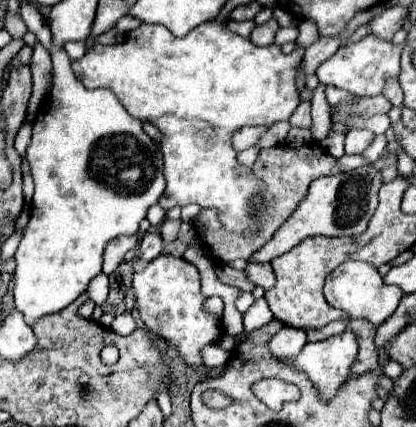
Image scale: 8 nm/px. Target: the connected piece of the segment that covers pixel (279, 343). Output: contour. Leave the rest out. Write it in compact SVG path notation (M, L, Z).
M284 326L268 343L270 351L279 359L294 357L307 343L307 334L302 329Z

